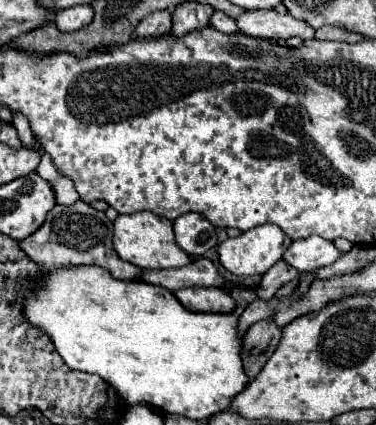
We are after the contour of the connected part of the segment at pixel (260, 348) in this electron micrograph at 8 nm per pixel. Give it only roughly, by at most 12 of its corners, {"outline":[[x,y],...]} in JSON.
{"outline":[[257,321],[243,339],[241,361],[251,381],[275,351],[281,331]]}

